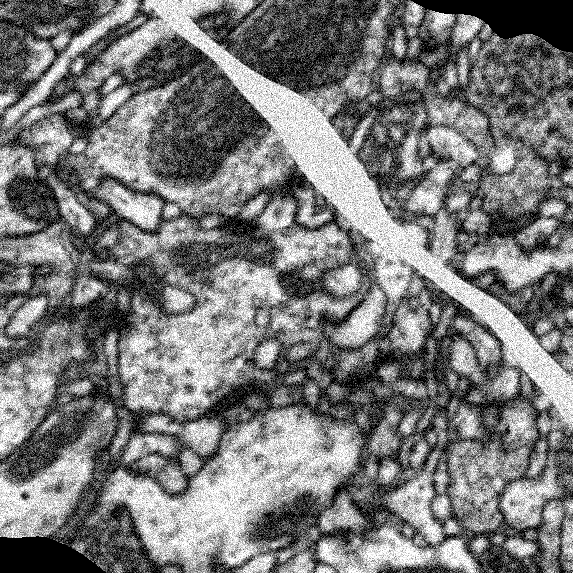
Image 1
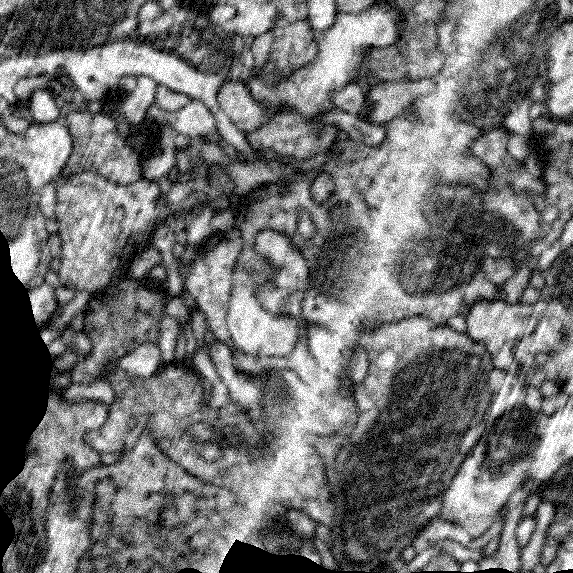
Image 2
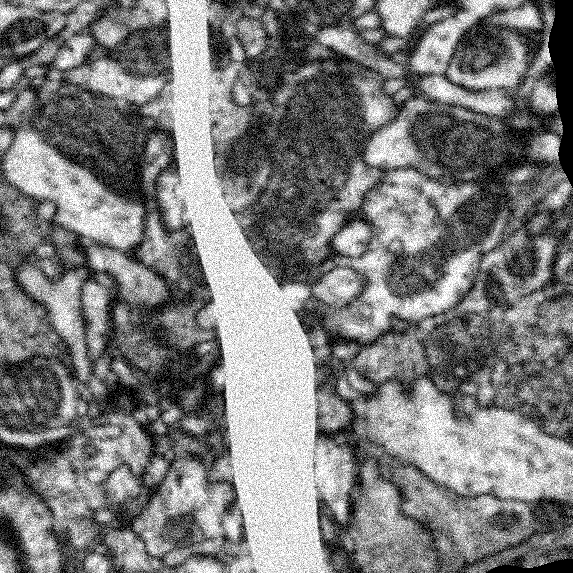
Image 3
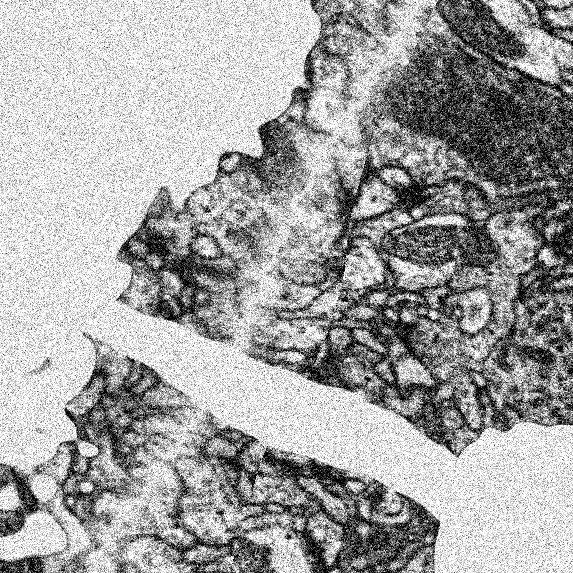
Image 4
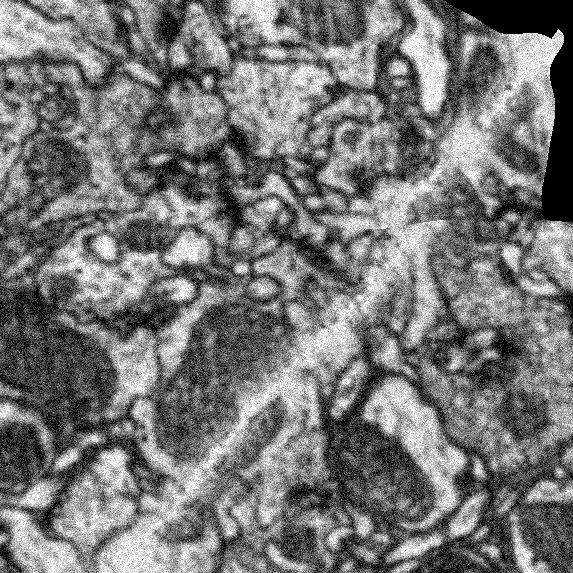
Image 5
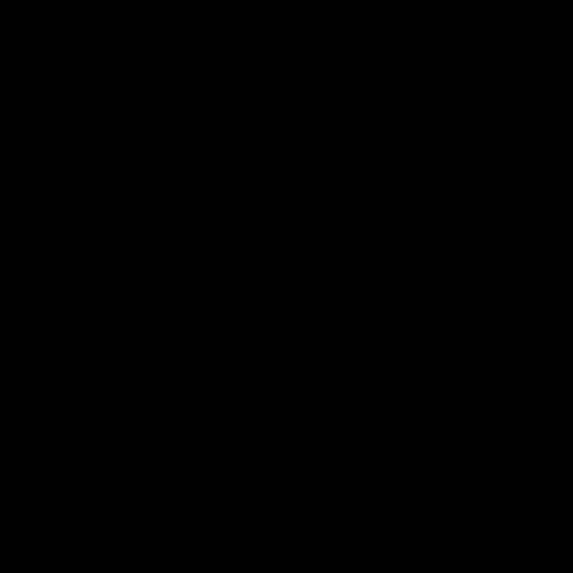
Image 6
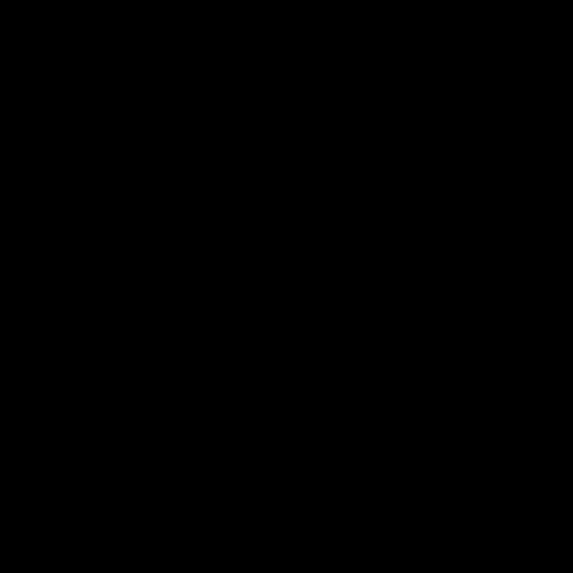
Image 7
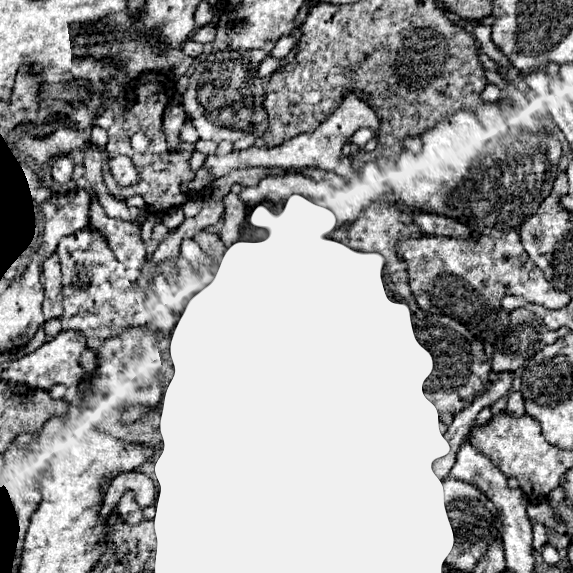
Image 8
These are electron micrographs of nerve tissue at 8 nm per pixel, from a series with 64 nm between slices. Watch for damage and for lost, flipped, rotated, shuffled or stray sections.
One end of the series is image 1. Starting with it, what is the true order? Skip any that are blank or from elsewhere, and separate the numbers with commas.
1, 4, 2, 5, 8, 3

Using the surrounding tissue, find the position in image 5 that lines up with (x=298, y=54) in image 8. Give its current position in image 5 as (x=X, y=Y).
(x=524, y=290)

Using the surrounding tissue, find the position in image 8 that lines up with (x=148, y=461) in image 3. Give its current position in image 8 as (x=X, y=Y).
(x=145, y=210)

